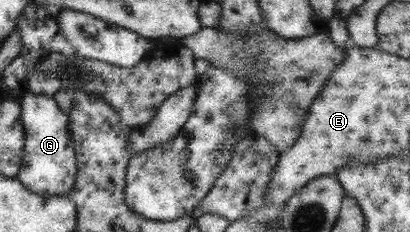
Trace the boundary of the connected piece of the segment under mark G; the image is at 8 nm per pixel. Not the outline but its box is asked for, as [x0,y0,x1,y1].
[17,91,77,195]

